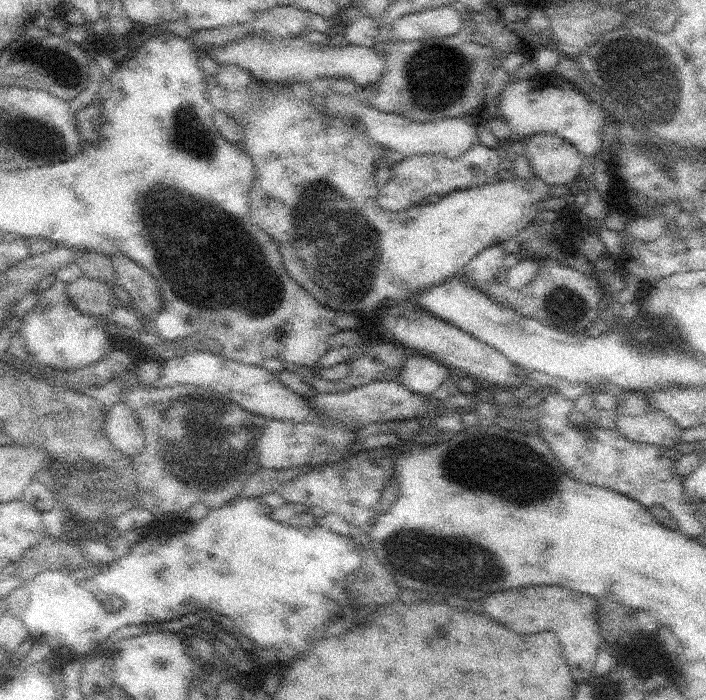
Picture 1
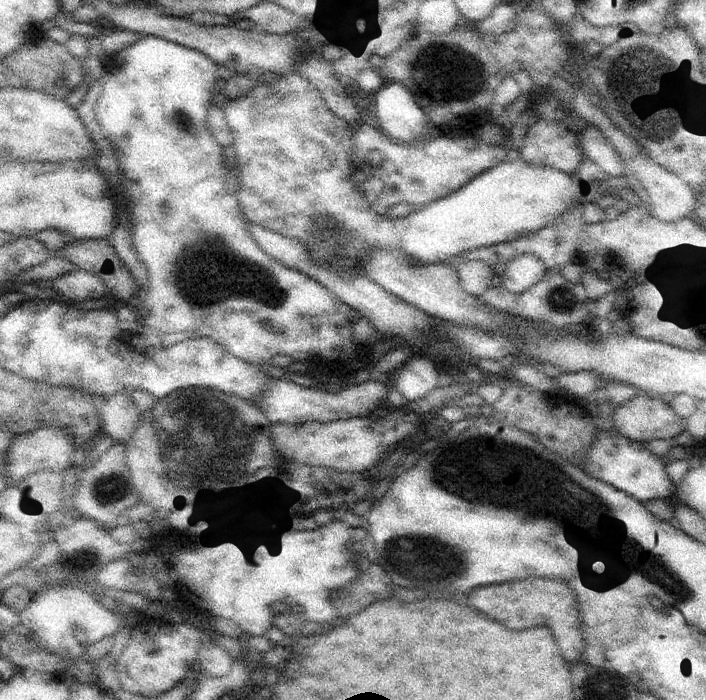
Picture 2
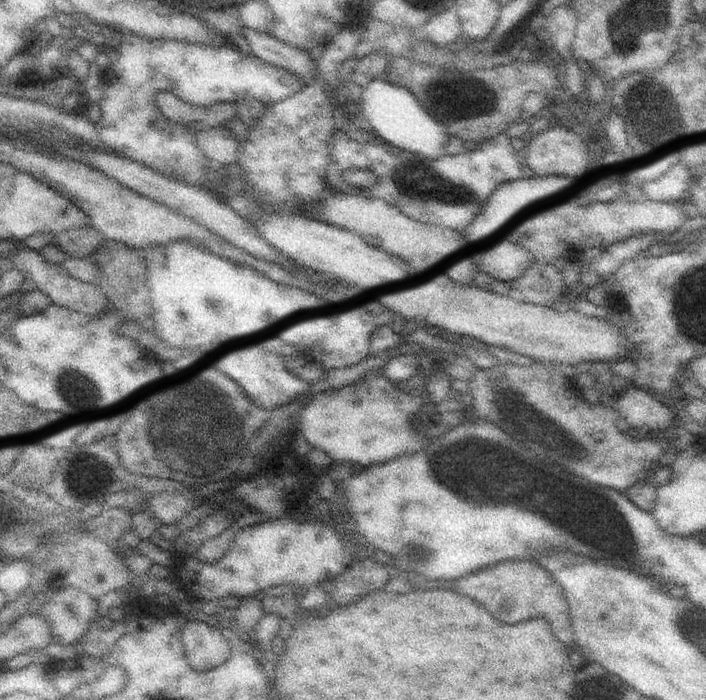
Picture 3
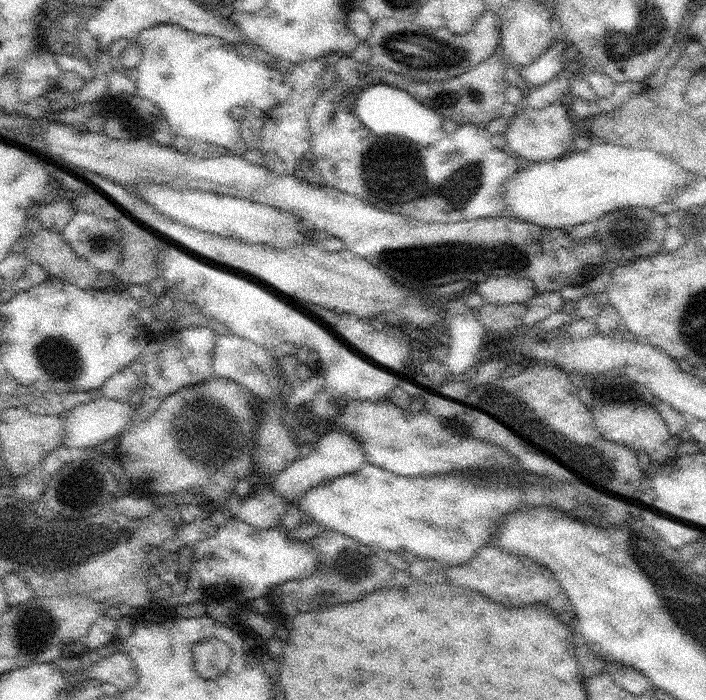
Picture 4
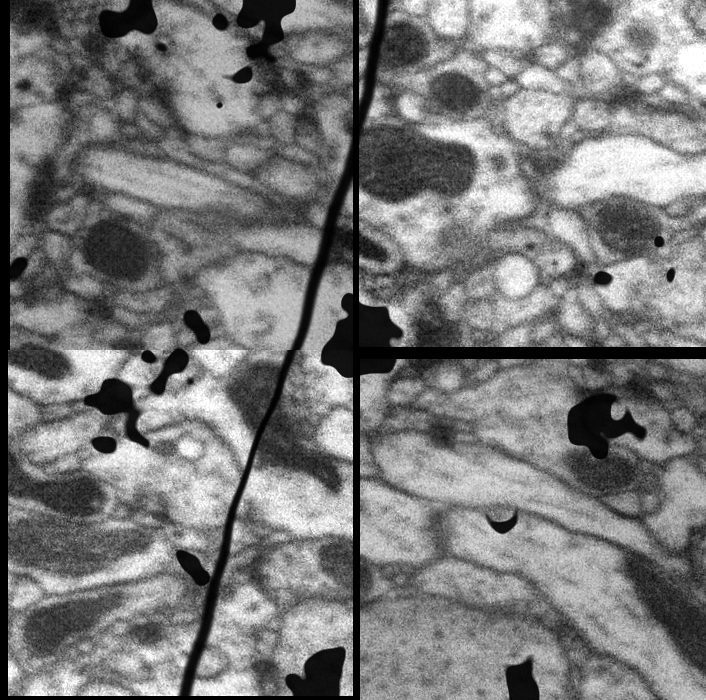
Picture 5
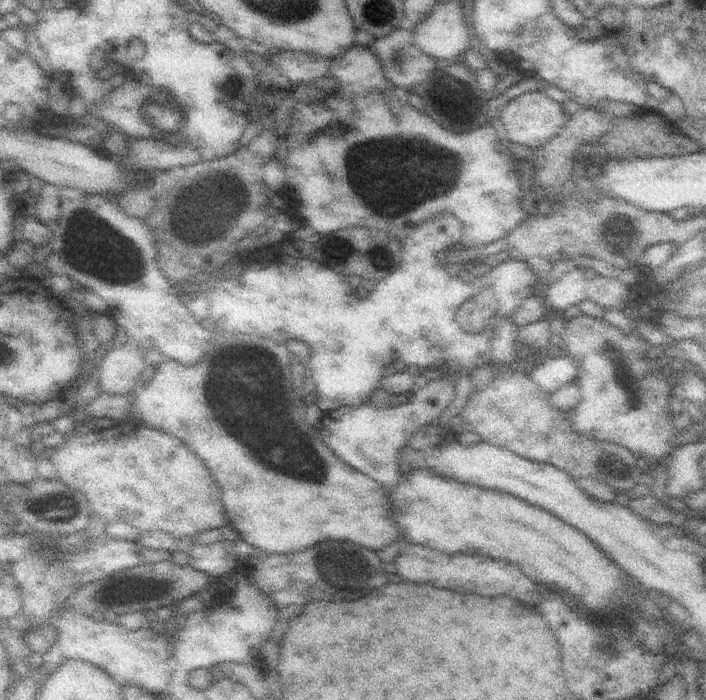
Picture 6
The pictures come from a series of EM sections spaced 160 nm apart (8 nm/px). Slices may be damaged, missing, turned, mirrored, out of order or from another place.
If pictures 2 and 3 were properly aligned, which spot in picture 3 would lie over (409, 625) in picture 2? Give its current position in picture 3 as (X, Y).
(407, 621)

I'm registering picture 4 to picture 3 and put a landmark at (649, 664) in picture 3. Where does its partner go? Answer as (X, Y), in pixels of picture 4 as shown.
(657, 658)

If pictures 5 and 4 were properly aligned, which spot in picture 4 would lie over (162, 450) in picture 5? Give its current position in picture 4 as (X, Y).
(151, 443)

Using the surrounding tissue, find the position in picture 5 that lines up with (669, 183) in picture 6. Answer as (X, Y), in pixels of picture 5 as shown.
(668, 178)

